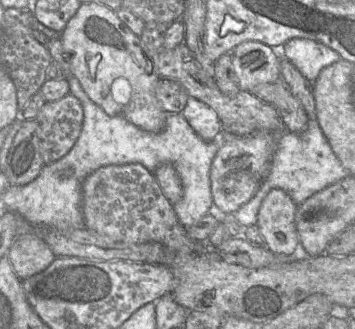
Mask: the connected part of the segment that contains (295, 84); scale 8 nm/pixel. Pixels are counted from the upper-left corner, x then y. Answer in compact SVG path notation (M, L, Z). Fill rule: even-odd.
M285 57L280 63L281 79L287 88L298 99L309 119L316 118L313 83L306 79L300 71Z

